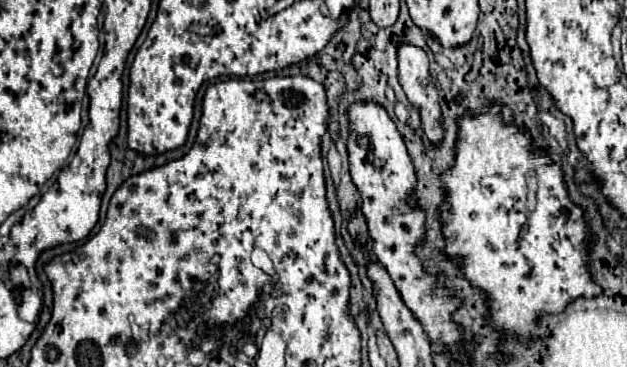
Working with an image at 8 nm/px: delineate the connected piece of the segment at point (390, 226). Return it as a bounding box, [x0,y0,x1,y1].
[348,101,460,349]

